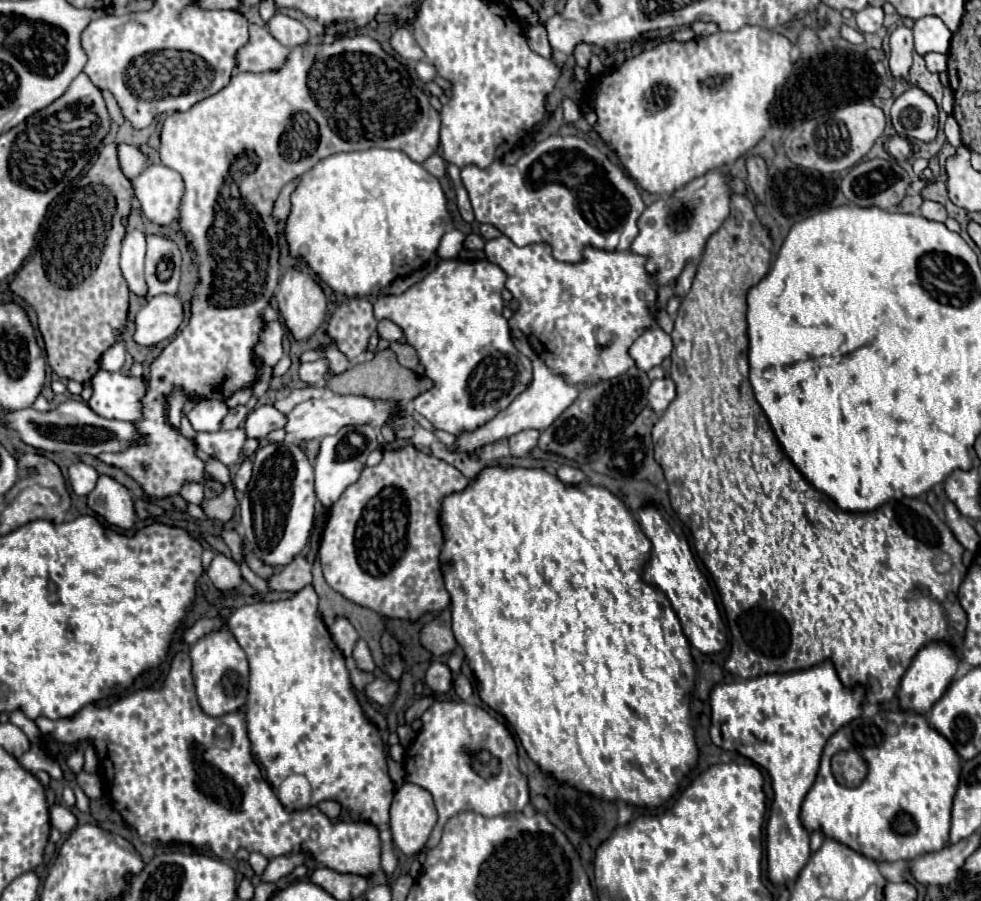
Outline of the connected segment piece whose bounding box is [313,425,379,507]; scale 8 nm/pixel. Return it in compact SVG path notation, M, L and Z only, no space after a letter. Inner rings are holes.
M369 425L353 427L353 429L341 429L337 435L321 439L319 455L315 459L313 469L315 469L315 495L323 507L331 507L343 495L343 491L359 479L359 475L365 467L367 455L375 449L379 449L379 443L377 443L375 431ZM351 433L355 433L355 437L357 437L357 447L351 445L351 441L349 441Z

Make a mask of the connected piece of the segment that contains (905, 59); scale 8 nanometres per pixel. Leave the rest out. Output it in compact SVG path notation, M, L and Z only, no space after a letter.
M899 25L891 33L891 53L889 53L889 69L895 77L905 77L911 67L913 57L913 31L905 25Z

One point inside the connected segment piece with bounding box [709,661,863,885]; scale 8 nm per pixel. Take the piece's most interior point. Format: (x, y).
(782, 721)

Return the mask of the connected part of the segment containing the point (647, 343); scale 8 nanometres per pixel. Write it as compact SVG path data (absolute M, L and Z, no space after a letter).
M661 327L643 333L629 349L631 357L635 359L635 365L643 371L661 365L671 355L671 351L673 351L673 339Z

